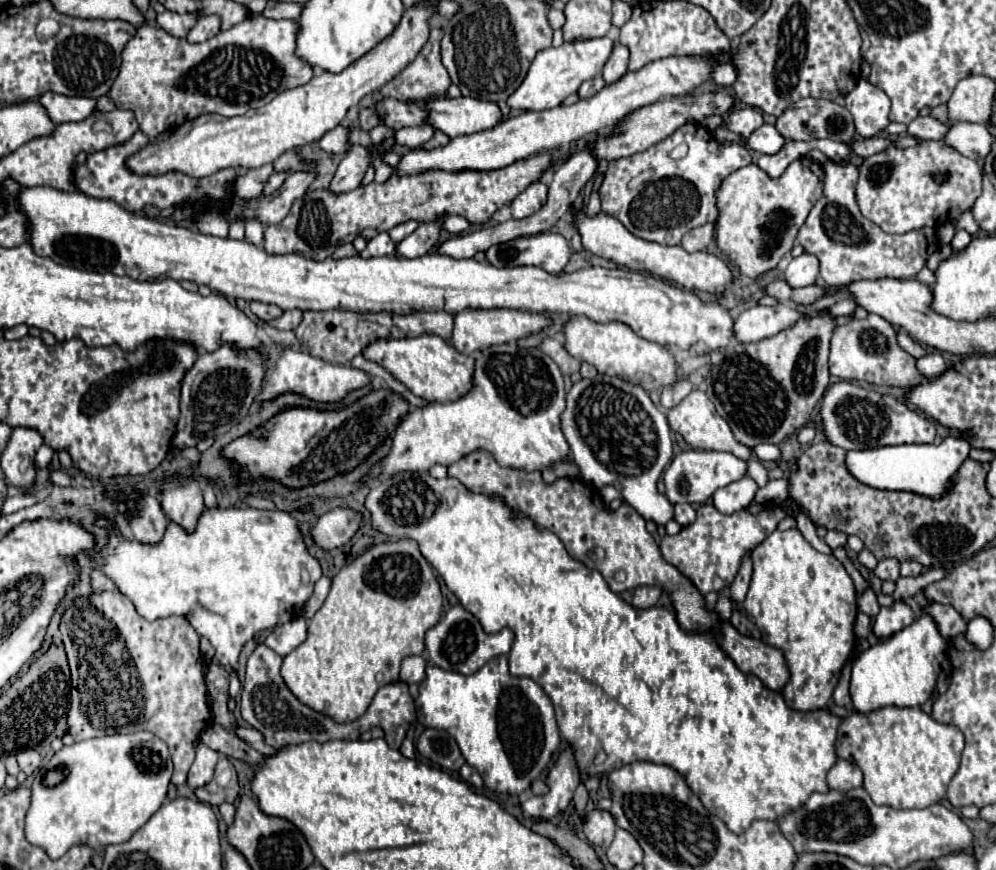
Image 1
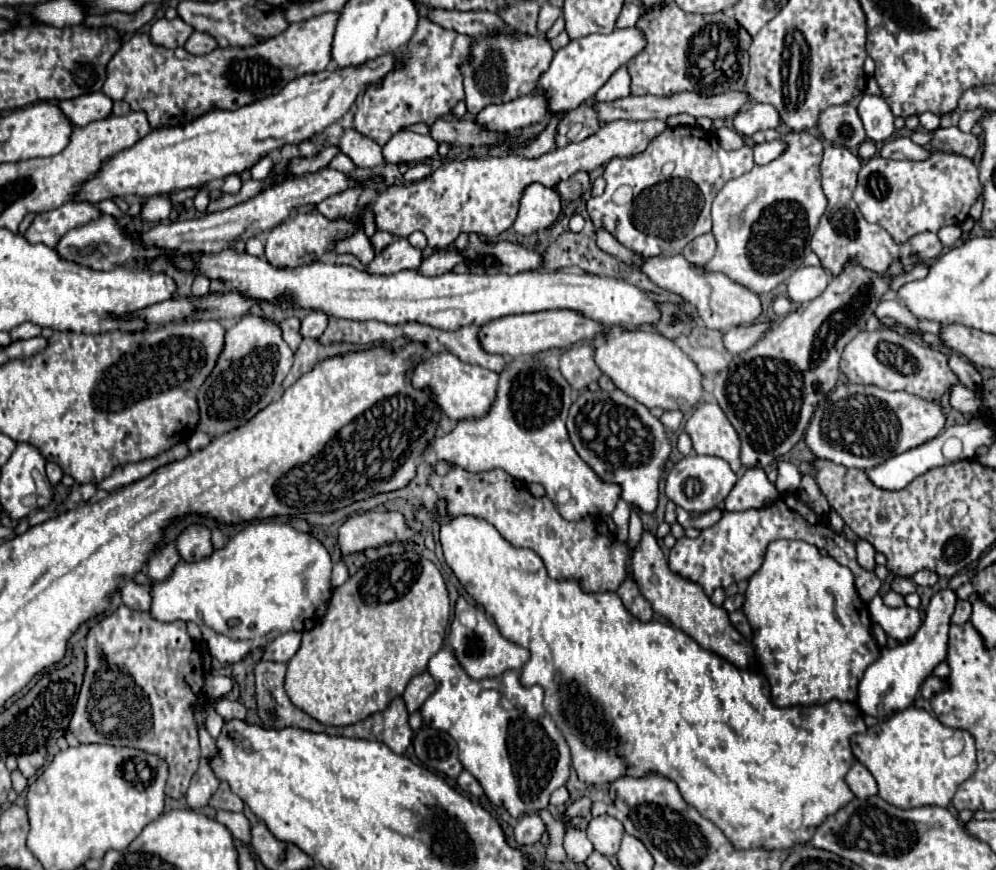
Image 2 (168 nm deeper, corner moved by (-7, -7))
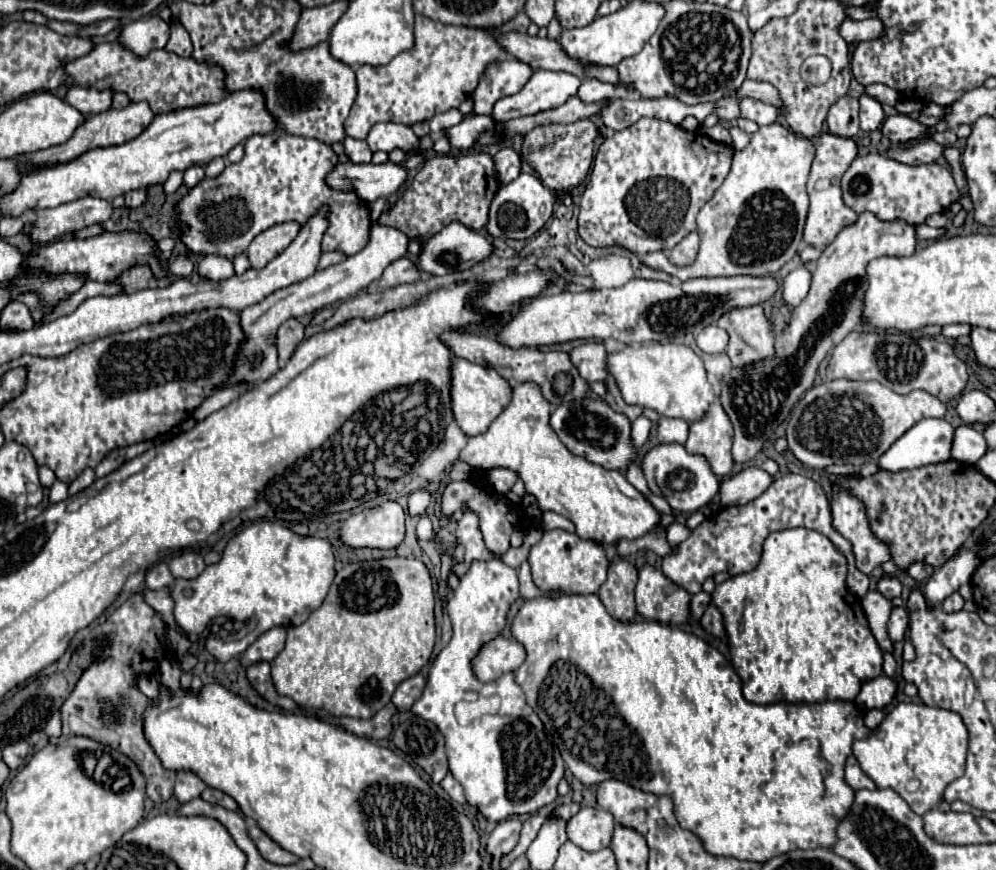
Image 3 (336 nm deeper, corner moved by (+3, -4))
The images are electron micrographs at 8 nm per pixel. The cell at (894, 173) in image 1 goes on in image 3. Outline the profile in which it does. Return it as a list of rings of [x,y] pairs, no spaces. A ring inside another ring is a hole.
[[[881,153],[859,155],[845,171],[841,179],[841,191],[845,205],[855,213],[871,211],[881,221],[903,219],[911,225],[923,223],[933,213],[947,211],[947,207],[959,199],[957,185],[947,167],[941,167],[939,163],[909,167]]]

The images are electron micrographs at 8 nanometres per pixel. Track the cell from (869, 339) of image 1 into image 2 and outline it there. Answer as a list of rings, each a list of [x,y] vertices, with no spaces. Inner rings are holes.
[[[879,328],[873,332],[861,330],[841,354],[841,372],[853,384],[879,386],[889,392],[909,392],[921,396],[923,400],[937,400],[957,382],[957,376],[947,366],[947,356],[917,342],[909,336],[901,336],[895,330]]]

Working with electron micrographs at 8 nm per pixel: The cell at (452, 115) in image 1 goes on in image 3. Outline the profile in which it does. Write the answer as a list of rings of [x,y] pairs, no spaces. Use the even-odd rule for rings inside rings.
[[[535,69],[527,85],[511,97],[503,97],[495,103],[493,117],[497,121],[511,121],[523,115],[535,115],[539,111],[555,109],[577,93],[581,79],[565,71]]]

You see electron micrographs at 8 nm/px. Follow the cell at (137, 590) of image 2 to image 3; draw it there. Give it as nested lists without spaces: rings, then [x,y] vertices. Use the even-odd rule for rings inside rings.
[[[169,589],[143,591],[143,597],[155,609],[155,613],[159,613],[159,617],[163,617],[163,621],[169,627],[175,627],[175,619],[173,619],[173,599],[171,599]]]

